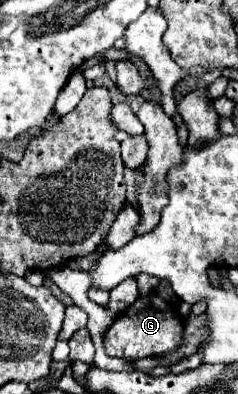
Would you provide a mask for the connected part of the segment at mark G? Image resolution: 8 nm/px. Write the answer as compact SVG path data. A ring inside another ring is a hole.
M155 293L139 297L123 315L115 319L115 323L107 329L103 337L105 353L111 357L121 357L127 361L137 361L145 357L157 357L181 345L185 323L183 319Z

